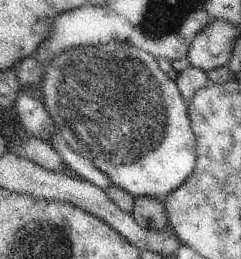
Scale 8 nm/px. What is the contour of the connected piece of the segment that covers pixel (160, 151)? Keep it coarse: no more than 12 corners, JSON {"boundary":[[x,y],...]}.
{"boundary":[[133,44],[63,51],[44,106],[134,198],[193,173],[189,103]]}

